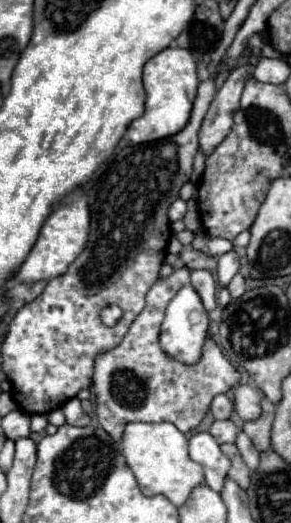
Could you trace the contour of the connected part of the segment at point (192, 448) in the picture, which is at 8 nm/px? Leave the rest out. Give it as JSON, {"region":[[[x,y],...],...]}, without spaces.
{"region":[[[195,433],[189,437],[189,457],[205,469],[205,483],[221,493],[231,461],[221,453],[219,443],[209,433]]]}

